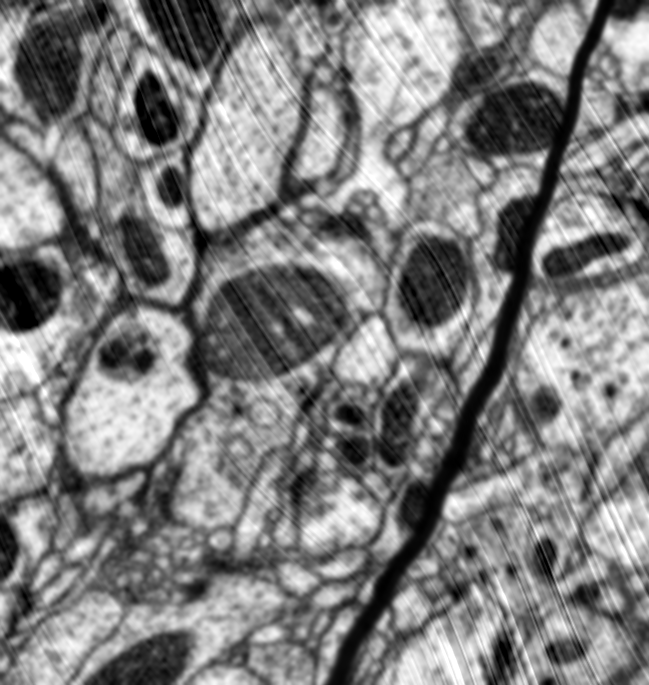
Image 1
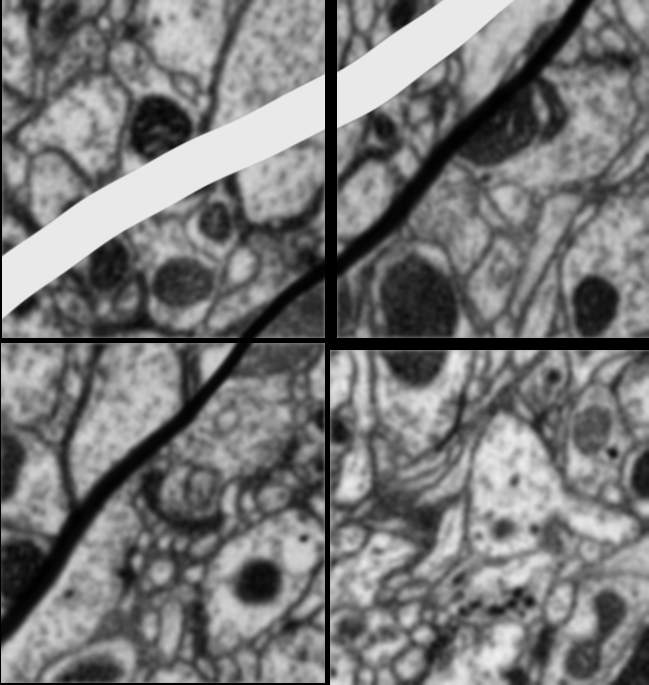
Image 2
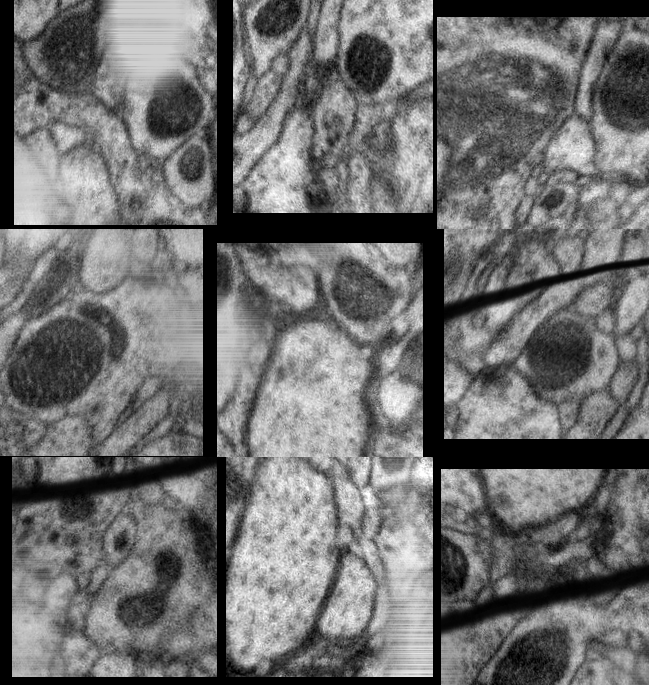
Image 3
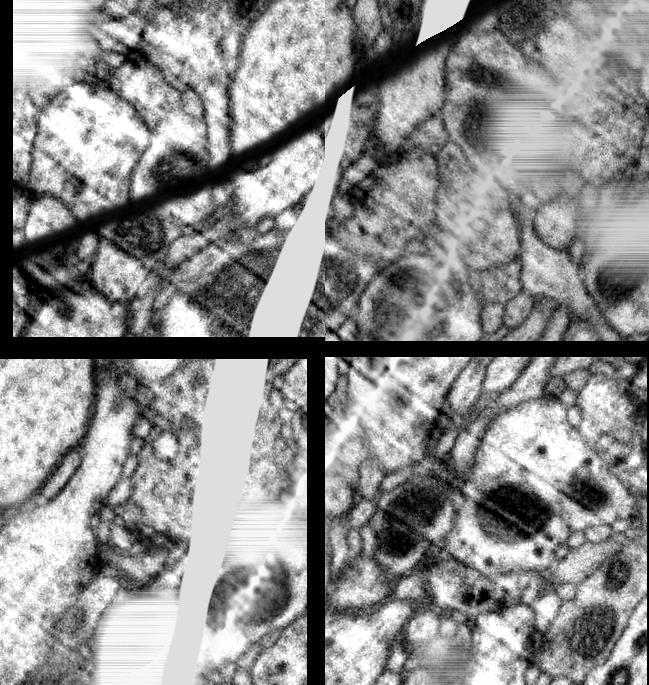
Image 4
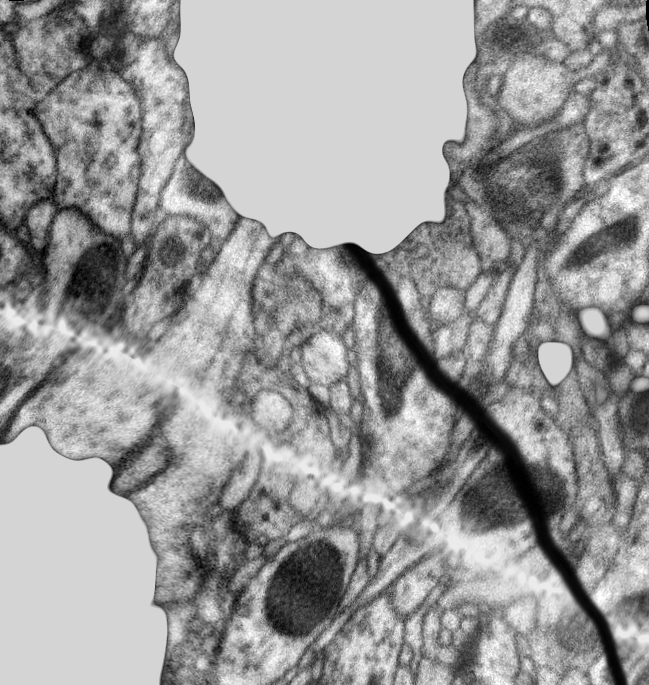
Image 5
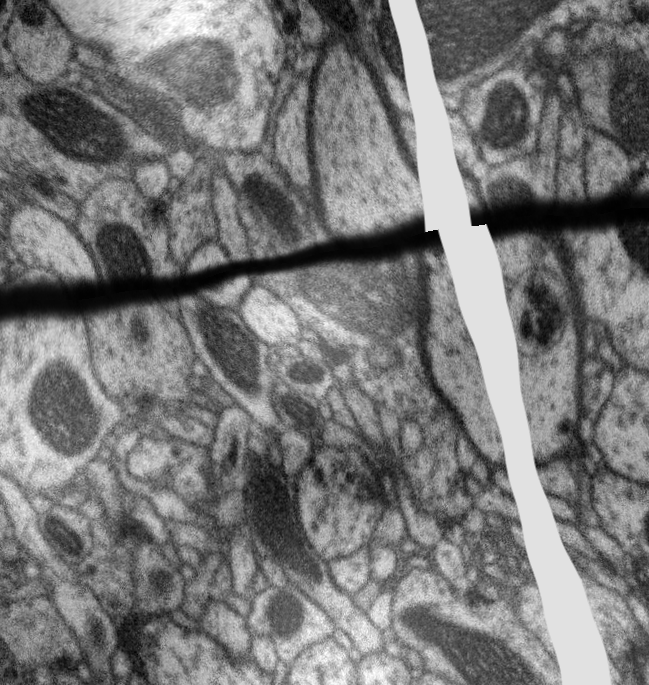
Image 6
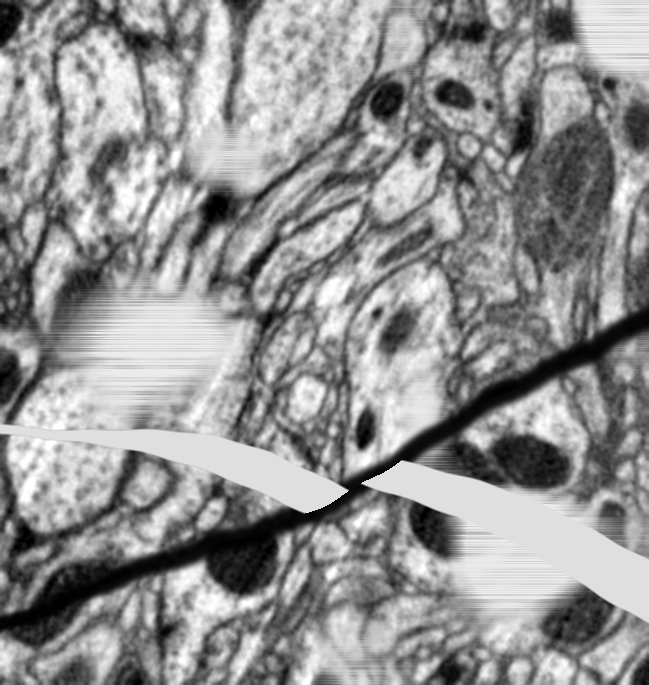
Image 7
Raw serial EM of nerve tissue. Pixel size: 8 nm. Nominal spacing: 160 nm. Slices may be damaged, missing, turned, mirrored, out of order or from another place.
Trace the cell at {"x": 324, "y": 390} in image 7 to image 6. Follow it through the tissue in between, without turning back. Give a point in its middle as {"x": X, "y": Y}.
{"x": 270, "y": 320}

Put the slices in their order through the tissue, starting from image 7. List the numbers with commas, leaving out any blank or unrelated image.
7, 5, 4, 2, 3, 1, 6

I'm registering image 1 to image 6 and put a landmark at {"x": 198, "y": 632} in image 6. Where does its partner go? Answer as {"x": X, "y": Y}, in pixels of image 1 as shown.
{"x": 449, "y": 607}

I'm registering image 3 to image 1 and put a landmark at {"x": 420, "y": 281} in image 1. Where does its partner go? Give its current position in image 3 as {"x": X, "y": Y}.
{"x": 624, "y": 83}

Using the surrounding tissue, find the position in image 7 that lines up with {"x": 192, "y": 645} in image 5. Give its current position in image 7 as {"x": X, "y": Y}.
{"x": 143, "y": 611}

